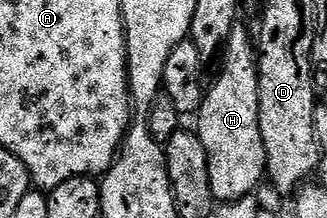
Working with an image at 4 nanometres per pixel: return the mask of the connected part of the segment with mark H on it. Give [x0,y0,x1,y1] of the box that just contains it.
[197,26,267,201]

